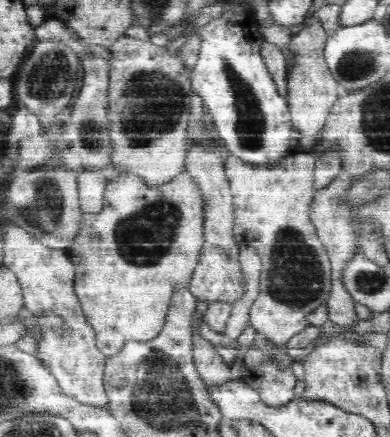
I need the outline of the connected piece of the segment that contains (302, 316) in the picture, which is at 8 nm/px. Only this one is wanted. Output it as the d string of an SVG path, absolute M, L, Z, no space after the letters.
M293 152L289 153L285 158L282 158L280 162L276 164L264 164L259 166L258 164L250 164L245 162L244 159L240 159L235 154L230 154L227 161L227 174L229 174L229 180L232 192L232 204L233 204L233 217L234 225L240 226L242 232L244 232L244 244L252 247L256 250L255 255L259 258L259 294L256 301L252 304L249 310L249 324L252 324L256 328L258 333L262 333L268 337L268 340L276 343L288 342L291 336L294 336L300 332L306 331L306 328L312 328L312 321L308 319L311 312L314 312L318 306L327 303L330 297L331 289L331 264L329 263L329 256L327 250L324 248L322 241L319 239L317 229L314 227L312 215L312 202L315 200L313 177L315 176L315 169L317 163L314 161L313 154L304 154Z

